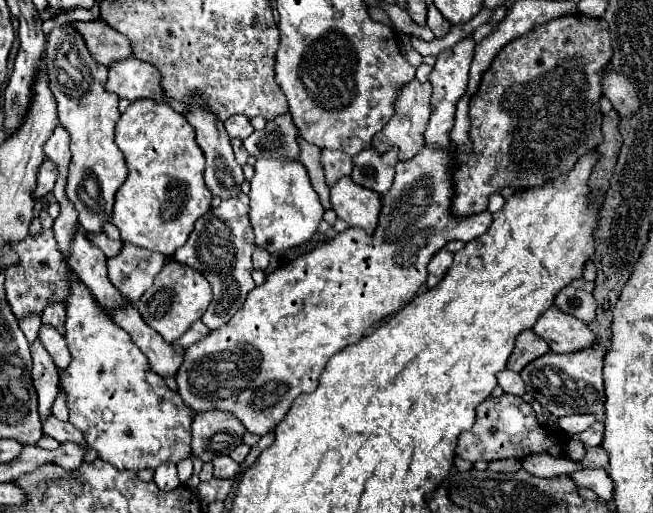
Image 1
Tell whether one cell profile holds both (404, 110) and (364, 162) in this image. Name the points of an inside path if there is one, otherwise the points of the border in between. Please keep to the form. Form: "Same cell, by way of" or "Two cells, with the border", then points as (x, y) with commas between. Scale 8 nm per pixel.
Two cells, with the border (371, 147), (375, 149), (375, 151), (380, 152), (385, 152), (386, 150), (388, 150), (388, 148), (397, 148), (398, 160)

